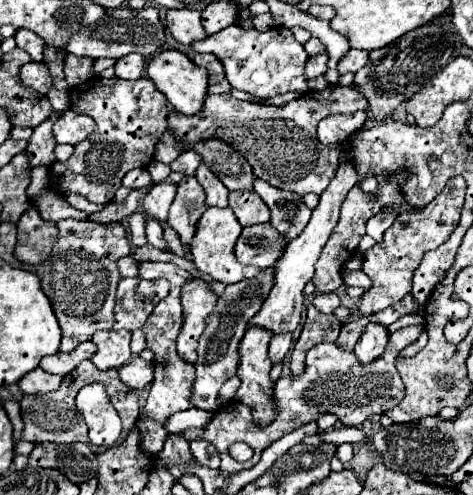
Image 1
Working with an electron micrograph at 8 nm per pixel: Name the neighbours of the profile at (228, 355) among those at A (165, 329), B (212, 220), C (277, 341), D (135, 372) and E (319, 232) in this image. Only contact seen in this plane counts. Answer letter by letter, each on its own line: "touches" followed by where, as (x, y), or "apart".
A: touches (193, 386)
B: touches (245, 279)
C: apart
D: apart
E: touches (266, 297)

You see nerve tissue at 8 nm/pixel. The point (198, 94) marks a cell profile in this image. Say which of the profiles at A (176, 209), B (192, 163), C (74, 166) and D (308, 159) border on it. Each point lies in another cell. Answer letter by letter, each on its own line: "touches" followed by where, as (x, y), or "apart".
A: apart
B: apart
C: touches (157, 88)
D: touches (194, 113)

